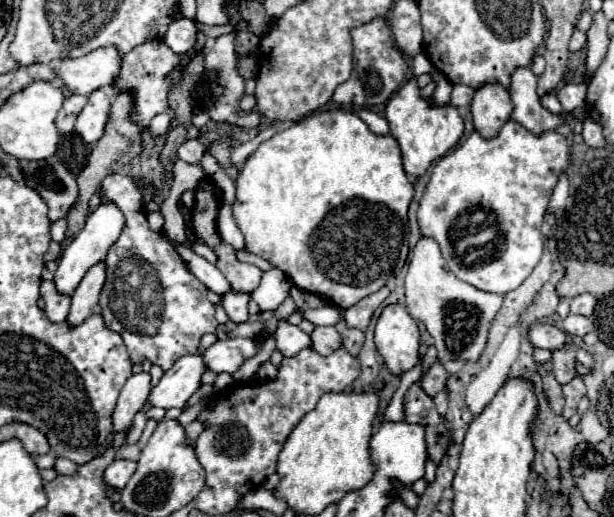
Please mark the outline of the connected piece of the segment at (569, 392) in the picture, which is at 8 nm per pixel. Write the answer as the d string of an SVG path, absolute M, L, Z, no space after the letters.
M576 377L576 379L574 379L574 381L570 381L568 385L564 385L564 387L562 387L562 391L564 391L564 397L566 397L566 405L564 405L562 415L564 415L566 419L570 419L570 417L578 411L578 401L584 397L586 387L584 387L582 379L580 379L580 377Z

